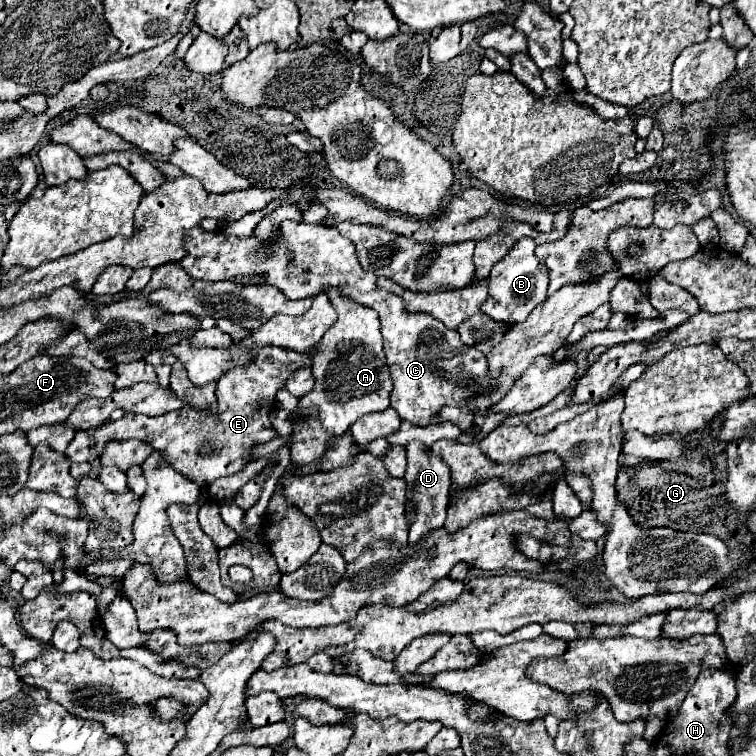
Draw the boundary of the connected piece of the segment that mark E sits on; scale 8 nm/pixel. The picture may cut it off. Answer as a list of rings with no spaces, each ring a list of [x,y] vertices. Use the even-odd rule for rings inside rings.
[[[261,347],[257,351],[255,361],[249,367],[235,367],[227,371],[217,383],[217,403],[219,413],[197,411],[197,409],[181,409],[171,411],[159,417],[147,415],[123,415],[115,423],[107,423],[105,427],[93,431],[95,441],[95,457],[101,455],[105,443],[109,439],[141,439],[153,445],[155,451],[161,451],[163,457],[175,465],[185,477],[195,483],[213,483],[223,475],[233,475],[247,465],[249,447],[255,443],[265,443],[275,437],[275,429],[269,421],[271,411],[277,401],[275,395],[285,387],[285,381],[299,367],[309,367],[313,361],[311,353],[297,353],[281,347]],[[209,445],[213,451],[209,455],[201,455],[201,447]]]

